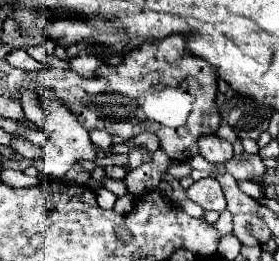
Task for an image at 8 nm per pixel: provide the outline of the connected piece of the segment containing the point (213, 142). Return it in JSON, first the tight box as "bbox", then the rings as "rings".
{"bbox":[198,134,232,164],"rings":[[[206,134],[206,136],[202,136],[202,138],[198,140],[198,146],[200,146],[200,154],[202,154],[208,162],[212,162],[212,164],[216,164],[216,162],[226,162],[226,160],[230,160],[230,156],[232,156],[232,144],[230,144],[228,140],[218,138],[216,134]]]}

